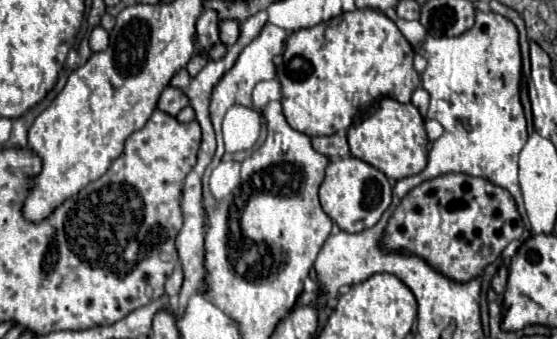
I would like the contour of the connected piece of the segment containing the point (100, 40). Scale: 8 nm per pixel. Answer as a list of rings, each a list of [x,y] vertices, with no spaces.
[[[96,26],[90,34],[90,48],[106,48],[108,46],[108,32]]]

